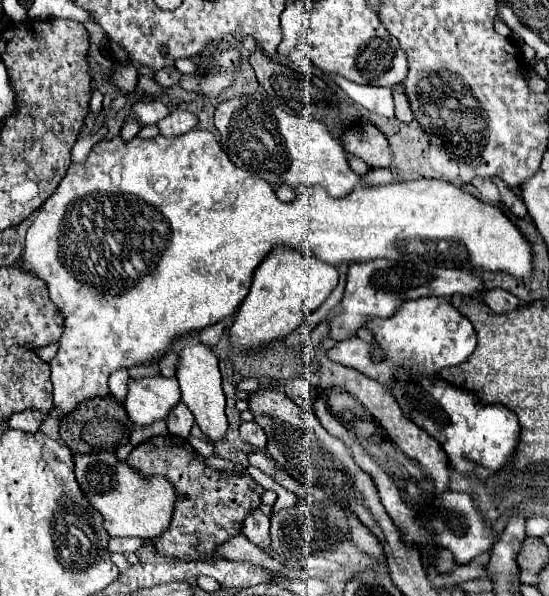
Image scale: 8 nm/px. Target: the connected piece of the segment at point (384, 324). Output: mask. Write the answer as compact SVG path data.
M423 296L417 300L405 300L395 310L393 316L371 318L363 324L363 328L367 328L371 332L371 336L383 346L383 350L387 354L385 360L381 360L377 364L371 362L369 342L365 342L357 336L337 342L333 348L327 350L327 356L333 362L357 368L365 376L369 376L385 386L393 384L393 380L397 378L395 376L397 368L403 368L403 370L411 372L413 376L433 376L443 368L465 362L477 346L477 334L475 334L473 324L463 314L459 314L447 298L439 298L439 296Z

